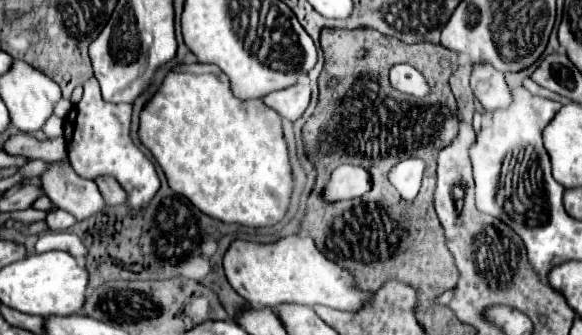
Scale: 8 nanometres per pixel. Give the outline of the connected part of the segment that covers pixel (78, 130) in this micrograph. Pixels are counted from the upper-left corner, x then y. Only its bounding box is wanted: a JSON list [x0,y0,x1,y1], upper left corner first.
[65,78,159,208]

